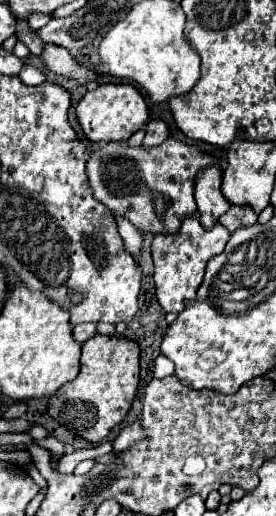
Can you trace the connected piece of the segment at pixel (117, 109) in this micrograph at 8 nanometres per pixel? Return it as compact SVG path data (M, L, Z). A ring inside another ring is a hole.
M100 84L88 90L80 100L76 114L84 134L94 142L128 140L136 130L146 126L150 116L144 96L132 84Z

